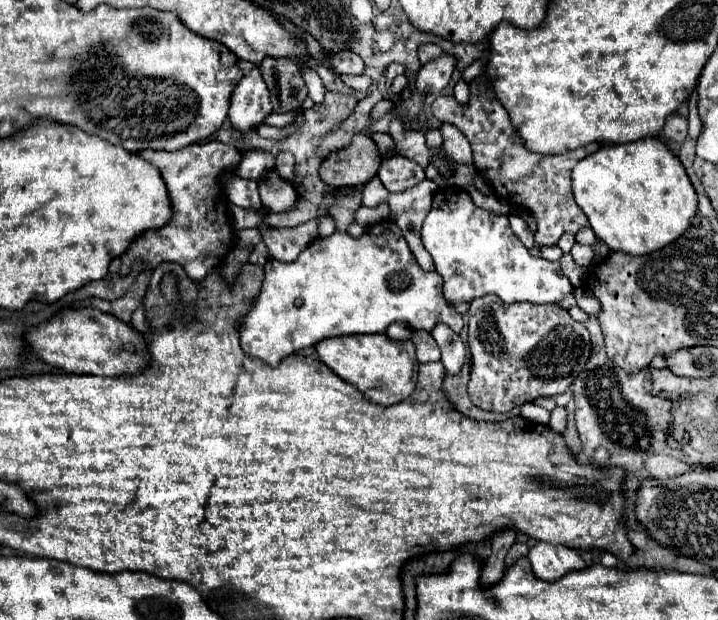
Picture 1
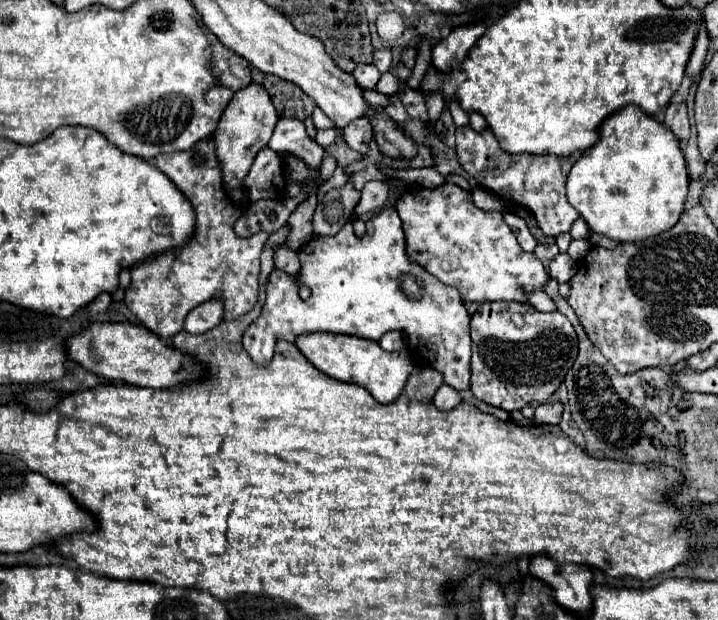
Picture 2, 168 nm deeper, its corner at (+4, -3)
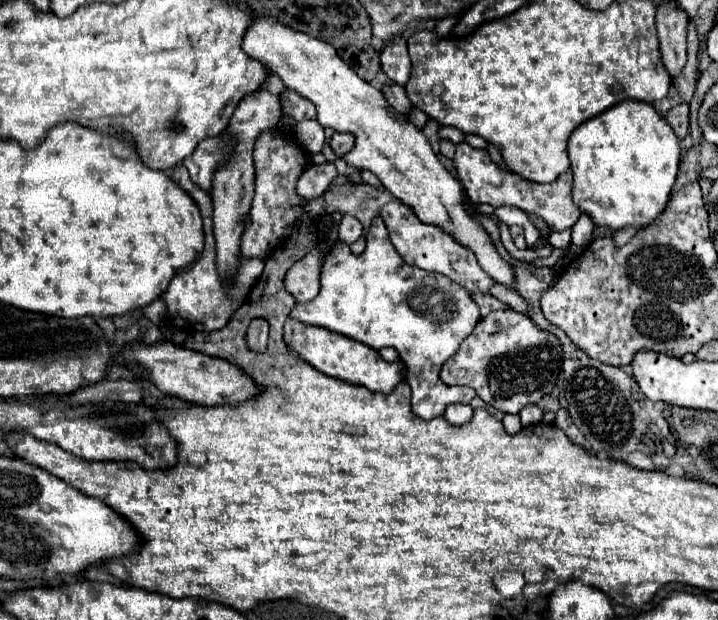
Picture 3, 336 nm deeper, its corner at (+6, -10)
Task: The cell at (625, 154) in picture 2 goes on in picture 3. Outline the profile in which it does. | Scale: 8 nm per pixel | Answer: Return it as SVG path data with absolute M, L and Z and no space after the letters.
M624 100L600 116L578 126L568 142L570 168L574 172L572 200L596 226L614 232L622 228L646 228L666 210L678 176L678 136L652 104Z

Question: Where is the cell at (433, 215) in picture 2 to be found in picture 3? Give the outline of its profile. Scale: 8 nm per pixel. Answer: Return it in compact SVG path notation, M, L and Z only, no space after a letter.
M392 200L380 208L380 216L384 218L384 222L388 226L390 240L394 244L394 248L398 250L402 260L406 260L406 264L418 266L428 272L444 274L450 280L454 280L456 284L460 284L462 288L466 288L466 292L470 292L470 294L478 294L478 292L488 294L490 288L494 286L494 280L490 276L486 276L482 266L478 266L478 258L474 258L470 248L458 244L440 226L426 224L426 222L418 220L418 216L414 214L414 210L410 206L402 204L400 200Z

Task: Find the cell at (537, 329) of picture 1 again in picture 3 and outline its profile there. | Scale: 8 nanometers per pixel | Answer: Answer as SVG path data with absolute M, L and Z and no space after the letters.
M496 310L484 316L474 332L462 342L456 356L452 356L440 372L446 384L470 386L486 404L504 414L520 414L528 404L538 404L550 394L562 370L562 344L558 336L538 328L530 316L506 310Z

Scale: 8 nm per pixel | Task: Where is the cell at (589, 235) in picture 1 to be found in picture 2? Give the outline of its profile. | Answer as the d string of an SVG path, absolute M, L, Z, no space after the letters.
M578 217L578 219L574 221L572 229L570 229L570 235L572 235L572 239L584 239L588 233L590 233L590 229L588 229L586 221L584 221L582 217Z

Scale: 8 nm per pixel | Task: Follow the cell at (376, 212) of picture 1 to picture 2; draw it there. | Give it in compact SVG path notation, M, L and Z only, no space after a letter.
M368 181L362 189L362 197L358 205L354 207L354 213L360 217L362 213L380 209L384 207L386 199L388 199L388 185L384 181Z

